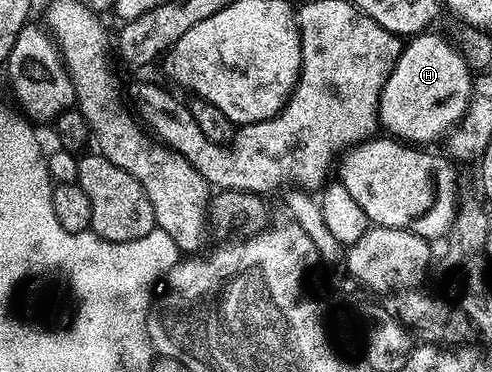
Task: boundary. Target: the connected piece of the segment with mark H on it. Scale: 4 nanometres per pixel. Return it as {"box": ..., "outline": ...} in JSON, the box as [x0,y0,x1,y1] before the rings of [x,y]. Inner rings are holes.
{"box":[378,33,472,144],"outline":[[[430,33],[413,35],[403,45],[402,54],[394,62],[390,75],[386,77],[386,83],[378,101],[378,121],[381,129],[387,135],[398,140],[405,140],[410,144],[430,144],[426,142],[440,137],[443,133],[442,138],[447,131],[453,129],[455,124],[463,119],[472,91],[472,71],[466,65],[466,60],[457,46],[447,39],[446,43],[438,34]]]}

